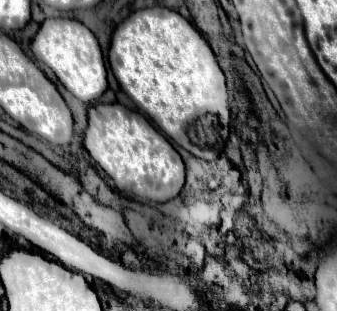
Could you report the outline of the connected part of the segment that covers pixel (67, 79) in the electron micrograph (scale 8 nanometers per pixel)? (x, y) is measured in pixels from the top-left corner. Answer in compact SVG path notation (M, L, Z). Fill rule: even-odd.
M45 19L31 41L31 53L43 61L63 87L83 103L97 101L107 91L107 71L95 35L75 19Z

